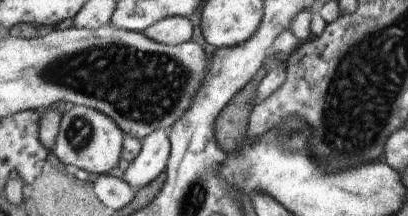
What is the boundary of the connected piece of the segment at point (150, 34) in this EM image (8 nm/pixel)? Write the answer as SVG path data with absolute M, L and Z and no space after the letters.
M172 16L158 20L142 30L141 35L152 42L176 46L188 42L192 36L192 24L188 18Z

